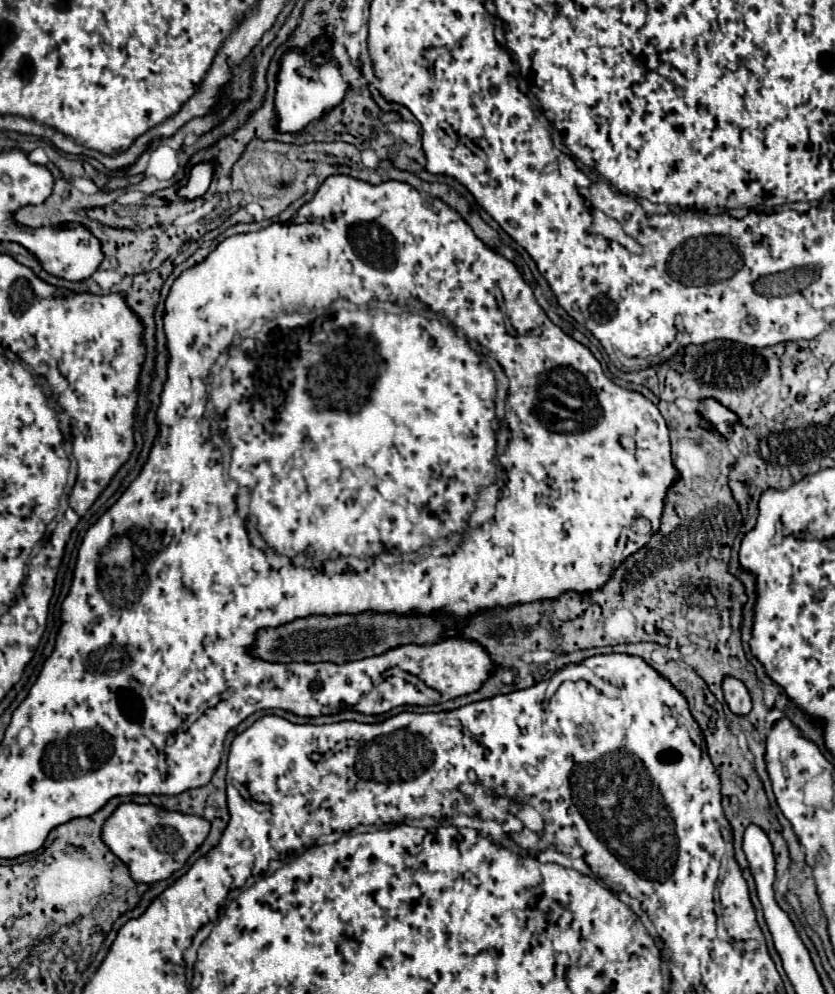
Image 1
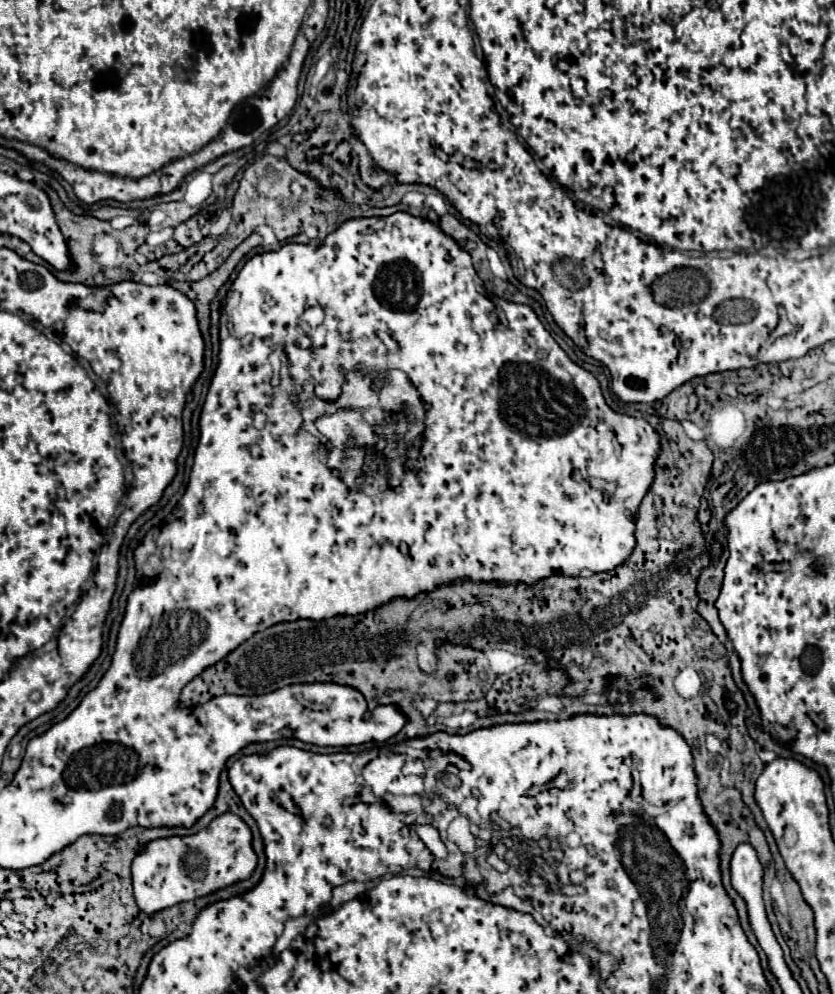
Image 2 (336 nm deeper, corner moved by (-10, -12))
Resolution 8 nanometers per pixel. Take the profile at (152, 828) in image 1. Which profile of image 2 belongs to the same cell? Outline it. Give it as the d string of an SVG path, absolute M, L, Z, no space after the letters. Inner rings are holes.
M223 813L223 817L217 817L195 835L151 841L135 857L131 869L133 893L139 909L155 913L249 879L257 867L251 841L253 835L249 825L241 817L235 817L235 813Z

